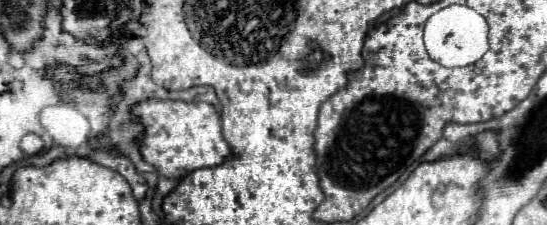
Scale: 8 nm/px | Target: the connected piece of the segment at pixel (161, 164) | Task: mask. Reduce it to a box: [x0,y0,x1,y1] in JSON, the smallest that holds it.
[131,99,231,179]

